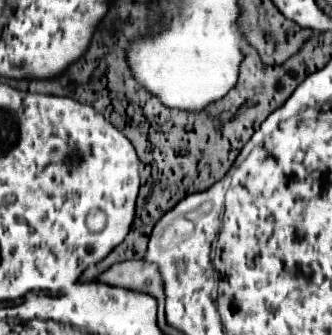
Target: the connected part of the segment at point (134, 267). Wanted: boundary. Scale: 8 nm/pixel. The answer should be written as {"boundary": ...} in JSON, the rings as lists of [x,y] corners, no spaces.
{"boundary":[[[146,259],[116,263],[100,275],[100,281],[156,295],[158,311],[164,309],[164,287],[160,283],[160,271],[154,263],[148,263]]]}

